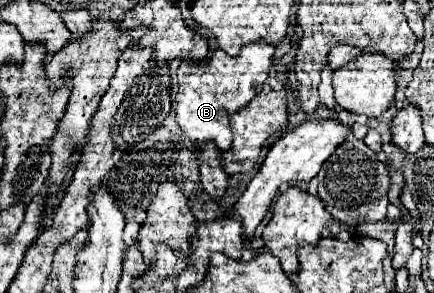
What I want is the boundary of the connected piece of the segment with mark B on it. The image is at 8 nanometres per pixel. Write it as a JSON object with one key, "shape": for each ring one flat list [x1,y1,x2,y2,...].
{"shape":[[251,43,251,45,245,45,241,49,241,55,237,55,237,57,231,57,225,51,217,49,199,67,193,67,185,73,183,73,183,69,179,69,175,119,181,127,181,131,197,147,211,141,217,145,219,151,229,151,231,139,233,139,231,127,229,127,229,113,235,113,241,107,245,107,263,87,267,73,271,69,273,53,275,53,275,47,269,43]]}

